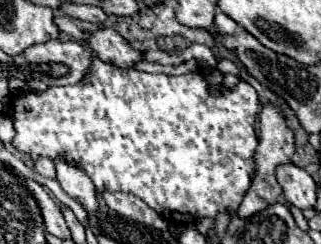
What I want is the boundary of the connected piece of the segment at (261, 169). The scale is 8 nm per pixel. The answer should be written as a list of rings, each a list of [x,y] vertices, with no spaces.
[[[263,106],[263,112],[259,116],[259,124],[261,124],[261,132],[259,132],[259,146],[255,150],[255,176],[251,180],[251,186],[237,210],[237,214],[241,218],[249,218],[261,210],[265,210],[267,206],[275,204],[281,196],[281,186],[275,178],[275,170],[281,164],[289,164],[291,156],[295,152],[295,144],[293,144],[293,132],[287,128],[281,112],[275,106]]]

